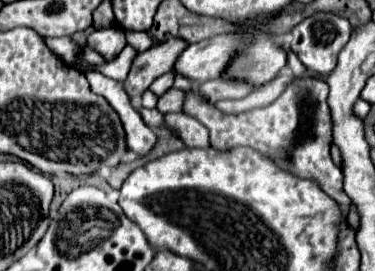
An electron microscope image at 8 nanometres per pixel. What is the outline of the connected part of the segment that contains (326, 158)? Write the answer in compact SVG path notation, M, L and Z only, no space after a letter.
M178 77L174 79L174 87L182 89L186 92L186 99L182 113L198 119L208 131L210 131L210 145L218 151L226 151L232 147L252 147L256 151L260 151L262 155L270 157L272 161L276 161L280 167L284 167L286 171L298 175L298 177L312 177L314 181L320 183L320 187L334 197L344 211L344 217L348 215L350 209L350 197L346 197L344 189L342 189L342 171L332 163L330 157L330 145L332 145L332 117L330 117L330 107L326 103L326 81L320 79L296 79L294 83L290 83L286 87L286 91L268 107L264 109L252 109L248 113L240 113L240 115L228 115L218 111L212 103L220 101L220 99L238 99L238 97L246 97L252 91L252 85L248 85L246 81L232 81L232 79L224 79L218 77L214 81L208 81L206 85L200 85L198 91L202 93L201 98L194 87L194 81L186 81L186 77Z

